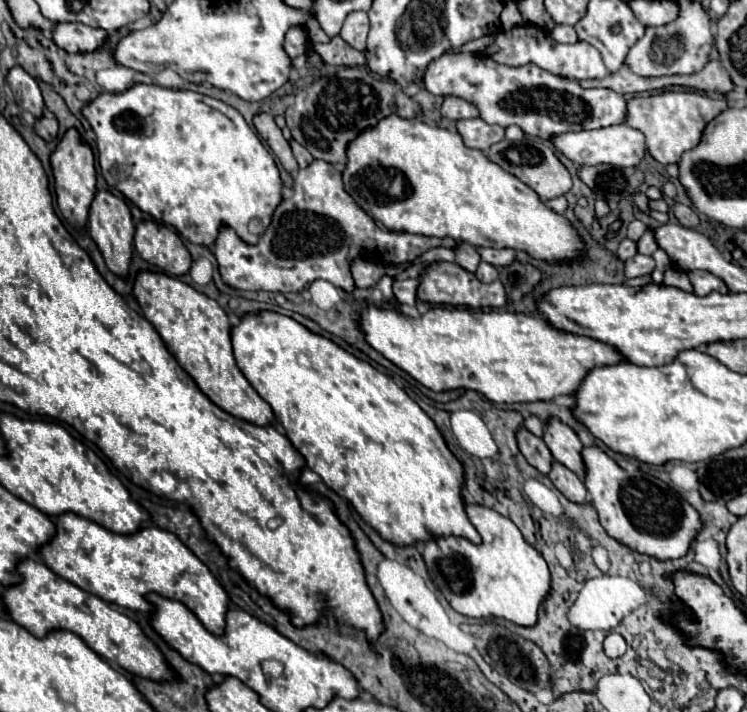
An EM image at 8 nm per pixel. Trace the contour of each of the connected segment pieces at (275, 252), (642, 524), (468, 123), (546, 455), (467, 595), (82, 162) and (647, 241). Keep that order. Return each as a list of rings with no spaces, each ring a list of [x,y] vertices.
[[[315,159],[313,163],[309,163],[309,167],[299,169],[295,173],[293,195],[279,203],[279,207],[273,213],[273,221],[271,221],[269,229],[261,235],[257,245],[243,243],[235,235],[233,229],[223,227],[217,241],[215,241],[213,253],[215,253],[217,263],[219,263],[221,279],[235,289],[243,289],[243,291],[259,291],[261,289],[261,291],[287,293],[287,291],[303,291],[315,279],[325,279],[325,281],[333,283],[335,287],[343,289],[345,293],[351,293],[355,289],[355,283],[353,283],[353,277],[349,275],[349,267],[351,267],[351,259],[355,255],[367,255],[383,265],[411,263],[415,257],[419,257],[421,253],[425,253],[433,247],[455,249],[455,241],[449,237],[439,239],[439,237],[423,237],[423,235],[393,233],[393,231],[379,229],[377,223],[361,207],[357,207],[357,203],[351,199],[351,195],[343,189],[341,171],[337,171],[331,163]]]
[[[583,447],[581,451],[585,463],[585,487],[591,495],[591,503],[599,513],[599,521],[603,529],[625,543],[627,547],[651,555],[655,559],[667,561],[683,557],[701,529],[699,513],[665,483],[647,477],[643,473],[625,471],[613,461],[601,447]]]
[[[459,119],[457,131],[463,137],[463,143],[471,149],[487,151],[493,143],[505,139],[505,129],[499,125],[487,125],[483,119]]]
[[[519,427],[517,429],[517,445],[519,445],[519,451],[523,453],[523,457],[527,459],[529,465],[533,465],[543,475],[547,475],[551,471],[553,455],[541,437],[535,437],[525,427]]]
[[[465,503],[465,513],[481,535],[481,543],[453,535],[425,541],[423,559],[431,581],[461,615],[475,619],[503,617],[523,627],[535,625],[539,601],[545,599],[551,579],[545,559],[523,539],[515,523],[495,509]]]
[[[67,129],[65,135],[61,137],[61,141],[57,143],[55,151],[51,153],[51,169],[53,169],[53,177],[55,177],[55,197],[57,197],[57,205],[61,215],[75,225],[81,233],[85,233],[85,223],[87,223],[87,215],[89,215],[89,205],[95,197],[97,191],[97,177],[95,177],[95,159],[93,159],[93,151],[87,143],[81,141],[79,131],[77,129]]]
[[[647,229],[647,233],[637,241],[637,251],[643,253],[643,255],[653,255],[653,251],[655,251],[657,247],[659,247],[659,245],[655,243],[651,229]]]

